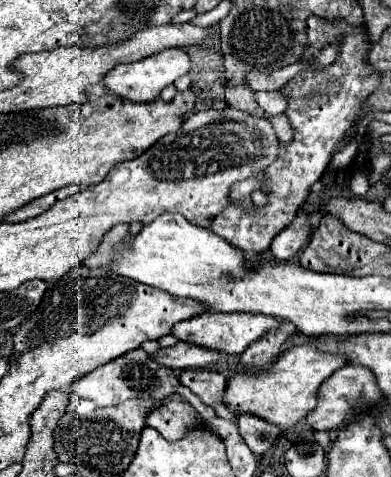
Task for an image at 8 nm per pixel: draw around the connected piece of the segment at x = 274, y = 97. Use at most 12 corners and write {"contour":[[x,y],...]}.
{"contour":[[260,91],[256,101],[268,115],[284,113],[288,97],[282,91]]}

